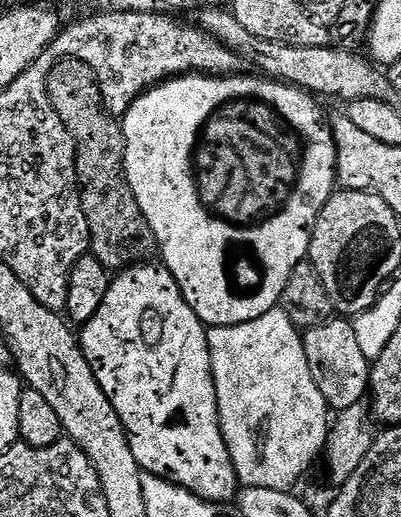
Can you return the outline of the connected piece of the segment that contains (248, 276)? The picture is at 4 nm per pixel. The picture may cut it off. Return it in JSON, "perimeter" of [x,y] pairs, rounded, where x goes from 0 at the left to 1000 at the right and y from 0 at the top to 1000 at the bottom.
{"perimeter":[[[469,141],[414,155],[394,168],[359,176],[332,195],[332,203],[302,230],[317,275],[312,335],[332,366],[332,381],[342,381],[342,397],[352,397],[362,427],[372,427],[392,458],[394,491],[406,493],[404,515],[414,516],[416,526],[441,544],[461,582],[471,582],[481,605],[491,605],[496,619],[516,632],[569,632],[601,629],[611,621],[641,621],[651,605],[671,605],[698,592],[721,528],[731,528],[731,520],[768,499],[776,484],[776,445],[786,439],[800,404],[810,404],[810,397],[840,368],[835,267],[818,232],[805,232],[805,215],[796,209],[798,193],[773,176],[756,176],[728,161],[698,161],[693,153],[648,149],[636,141],[606,143],[579,141],[539,149]]]}

